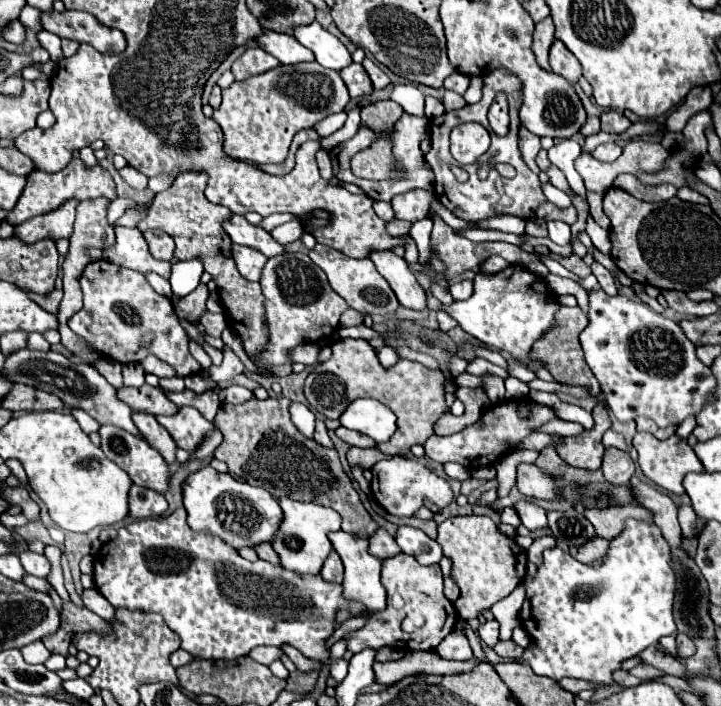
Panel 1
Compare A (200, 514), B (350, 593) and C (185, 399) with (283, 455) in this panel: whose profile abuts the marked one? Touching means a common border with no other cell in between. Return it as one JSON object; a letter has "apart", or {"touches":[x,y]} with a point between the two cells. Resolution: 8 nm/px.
{"A":{"touches":[253,485]},"B":{"touches":[354,534]},"C":{"touches":[216,413]}}

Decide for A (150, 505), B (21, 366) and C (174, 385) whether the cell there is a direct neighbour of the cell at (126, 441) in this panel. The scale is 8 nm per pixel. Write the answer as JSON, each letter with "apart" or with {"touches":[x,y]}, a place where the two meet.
{"A":{"touches":[148,488]},"B":{"touches":[124,430]},"C":"apart"}

